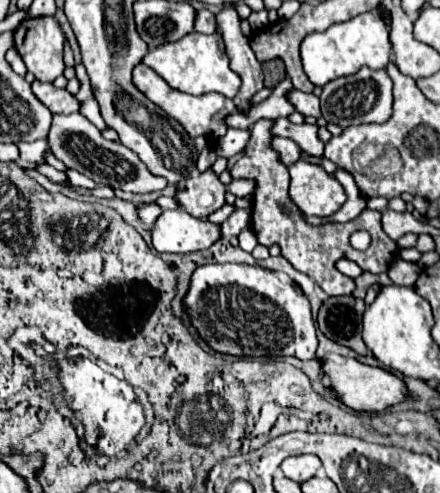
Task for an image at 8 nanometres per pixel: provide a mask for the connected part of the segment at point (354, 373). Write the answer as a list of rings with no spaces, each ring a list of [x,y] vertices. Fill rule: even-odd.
[[[323,359],[321,369],[323,369],[323,375],[331,379],[333,395],[353,411],[381,413],[407,399],[407,387],[403,379],[381,367],[371,367],[371,365],[359,363],[357,359],[343,359],[343,361],[341,359]]]

